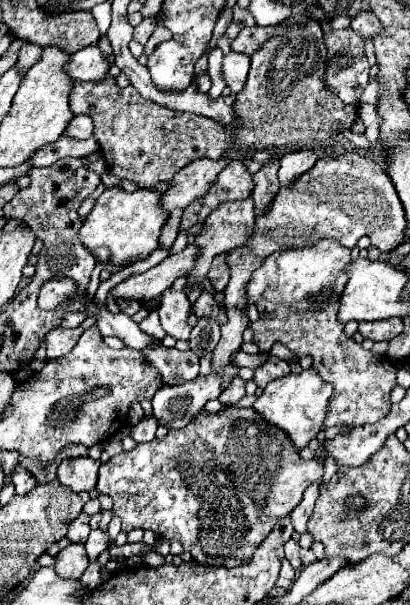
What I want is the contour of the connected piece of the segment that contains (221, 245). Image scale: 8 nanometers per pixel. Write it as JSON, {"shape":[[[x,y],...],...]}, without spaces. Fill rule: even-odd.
{"shape":[[[251,196],[247,200],[239,200],[239,202],[225,202],[217,210],[213,210],[211,216],[203,224],[203,234],[195,236],[195,242],[201,244],[203,252],[199,254],[199,264],[195,266],[195,272],[189,278],[199,280],[199,278],[207,276],[213,256],[217,256],[219,252],[229,252],[237,246],[243,246],[251,238],[253,228],[255,228],[255,214],[253,214],[253,198]]]}

